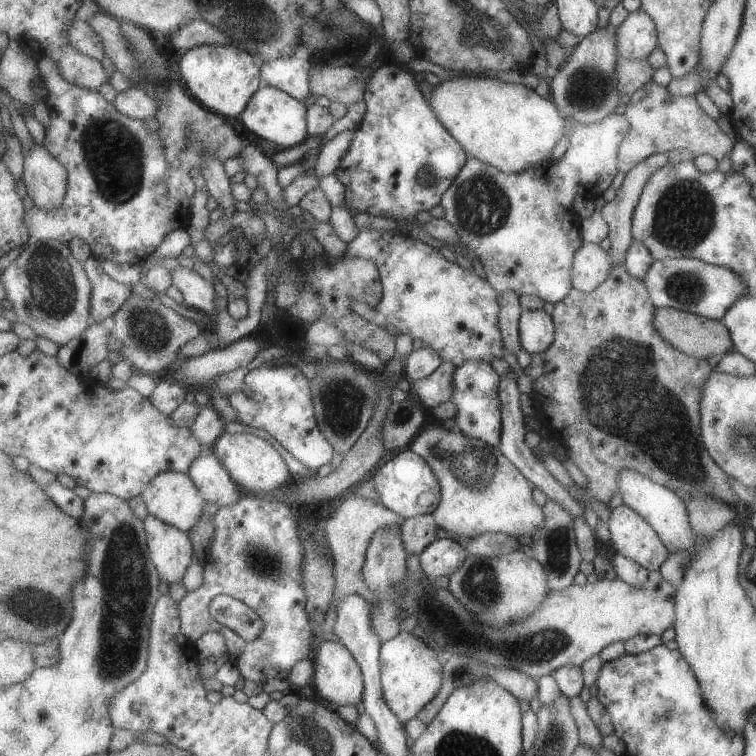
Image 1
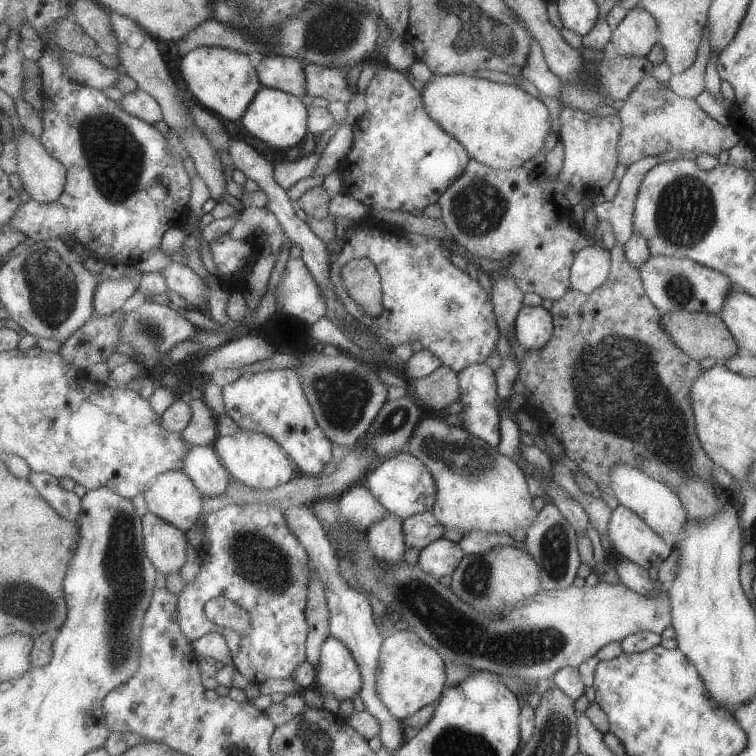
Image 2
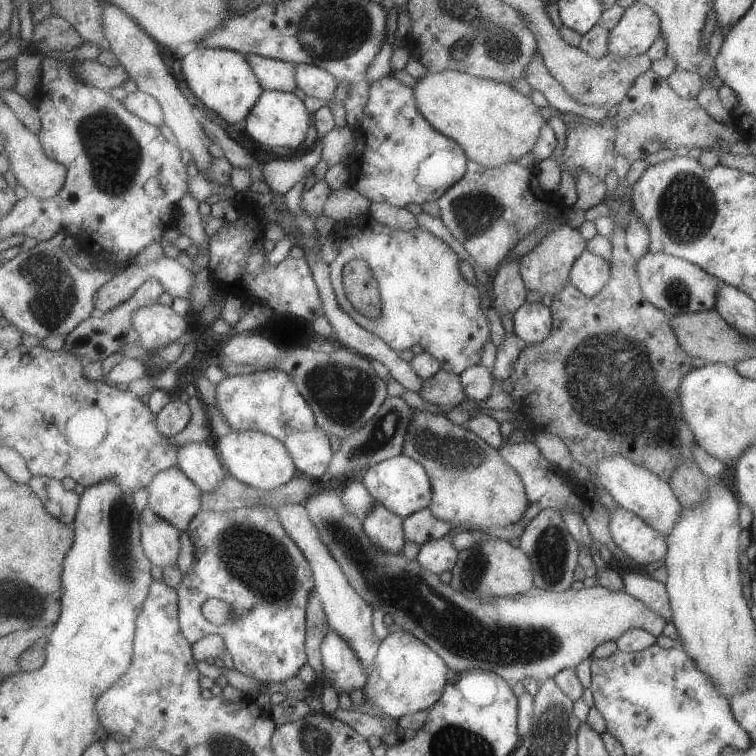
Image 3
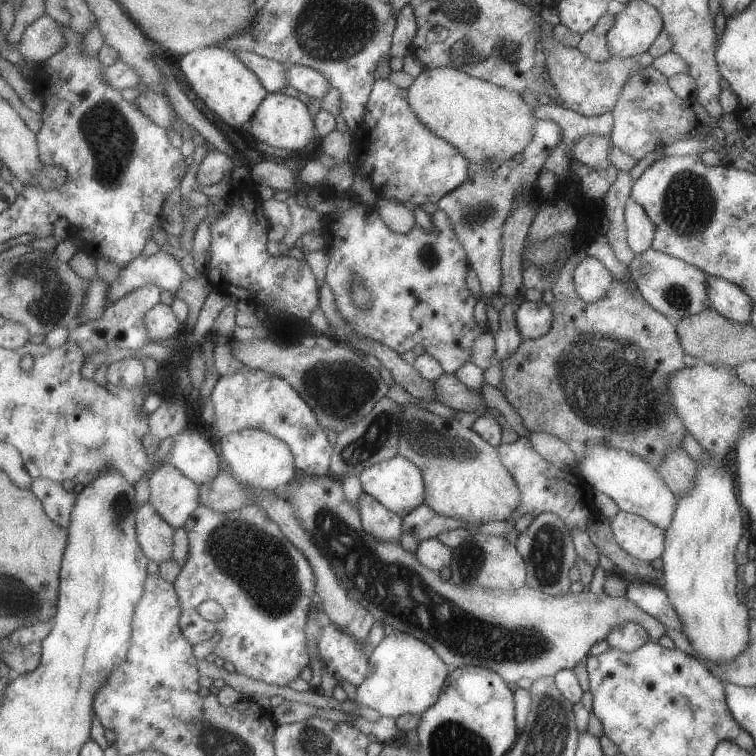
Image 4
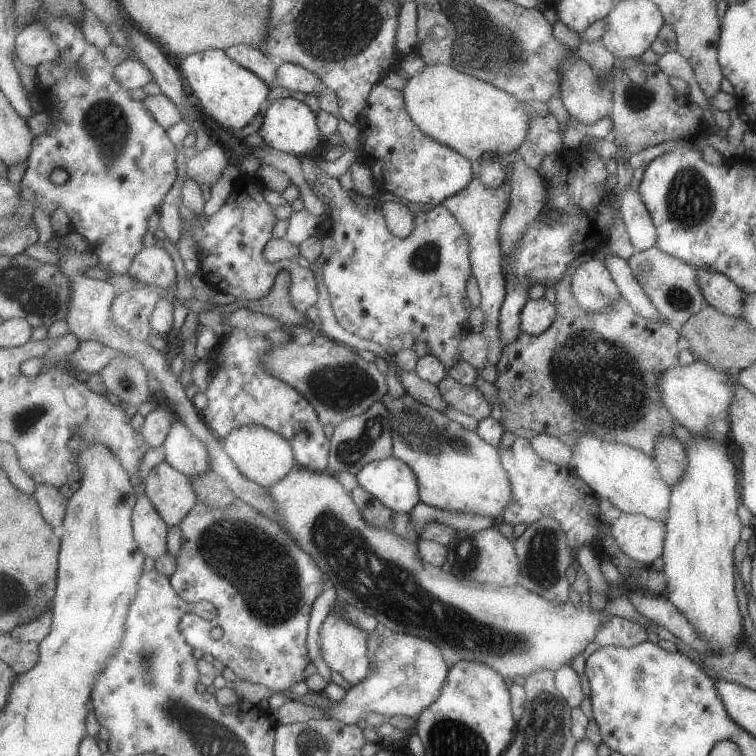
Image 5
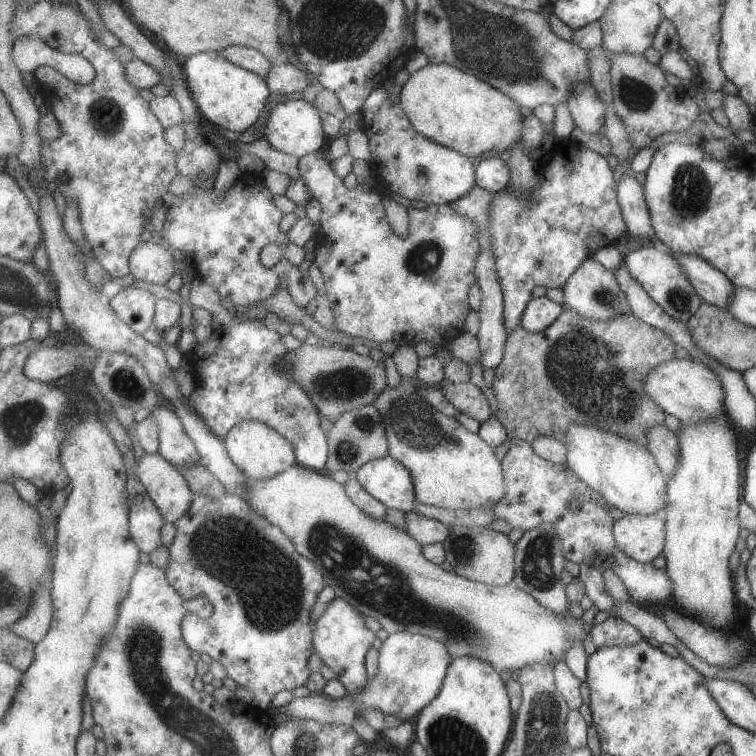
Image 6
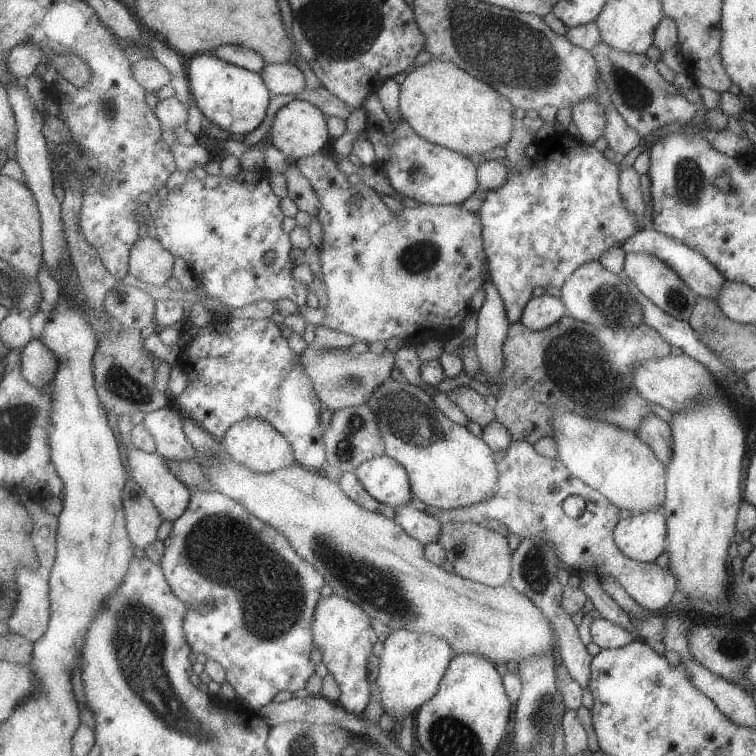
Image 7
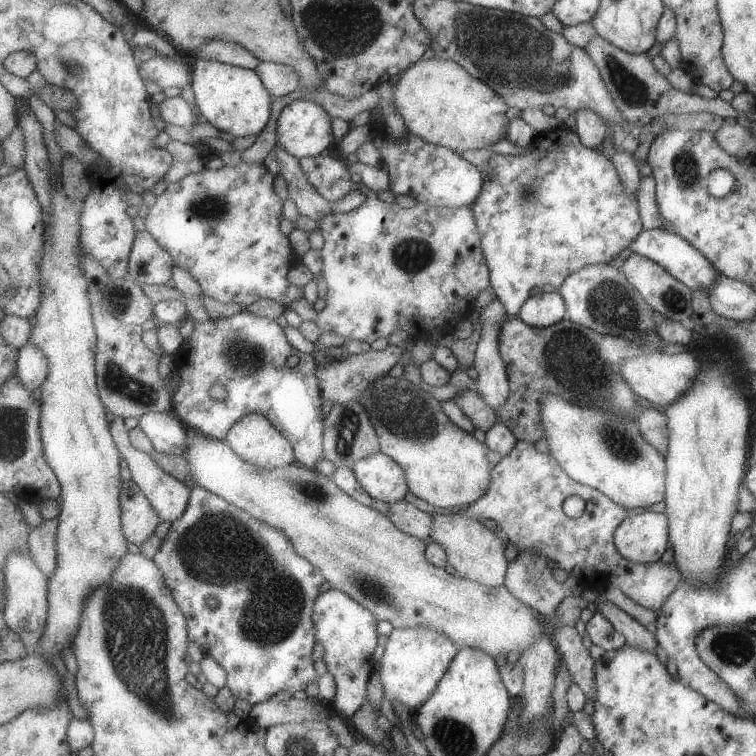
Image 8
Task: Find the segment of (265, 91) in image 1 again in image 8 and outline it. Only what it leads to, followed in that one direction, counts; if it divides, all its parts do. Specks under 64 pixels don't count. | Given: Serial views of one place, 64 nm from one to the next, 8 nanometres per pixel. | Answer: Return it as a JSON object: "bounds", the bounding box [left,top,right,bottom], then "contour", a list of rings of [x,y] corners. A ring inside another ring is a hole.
{"bounds":[276,100,335,159],"contour":[[[304,100],[293,101],[283,108],[277,120],[276,144],[282,146],[288,153],[295,155],[298,159],[320,155],[321,152],[326,152],[335,140],[332,118],[333,116],[319,103]]]}

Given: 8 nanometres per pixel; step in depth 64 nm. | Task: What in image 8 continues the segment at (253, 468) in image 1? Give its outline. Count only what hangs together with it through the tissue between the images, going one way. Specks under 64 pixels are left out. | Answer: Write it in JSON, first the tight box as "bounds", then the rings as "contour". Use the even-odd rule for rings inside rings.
{"bounds":[226,413,297,469],"contour":[[[259,413],[245,415],[236,422],[226,441],[241,458],[264,469],[286,467],[297,462],[292,442]]]}

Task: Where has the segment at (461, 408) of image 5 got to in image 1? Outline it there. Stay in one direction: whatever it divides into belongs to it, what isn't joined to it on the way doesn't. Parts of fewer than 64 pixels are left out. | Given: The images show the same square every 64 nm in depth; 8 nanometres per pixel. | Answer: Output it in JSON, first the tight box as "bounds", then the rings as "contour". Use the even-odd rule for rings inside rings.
{"bounds":[412,360,453,411],"contour":[[[444,360],[436,372],[427,376],[427,378],[412,382],[413,390],[415,390],[420,402],[428,411],[439,406],[439,404],[452,402],[453,372],[453,362]]]}

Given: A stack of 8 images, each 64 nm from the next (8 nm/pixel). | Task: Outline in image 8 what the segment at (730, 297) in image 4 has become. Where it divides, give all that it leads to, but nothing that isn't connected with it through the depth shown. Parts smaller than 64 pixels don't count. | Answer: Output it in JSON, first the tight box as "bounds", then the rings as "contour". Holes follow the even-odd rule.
{"bounds":[627,228,718,294],"contour":[[[659,228],[641,229],[641,232],[629,242],[627,248],[632,253],[640,254],[646,259],[656,262],[692,291],[703,291],[707,294],[713,281],[718,277],[714,266],[686,240],[675,233],[669,233]]]}

